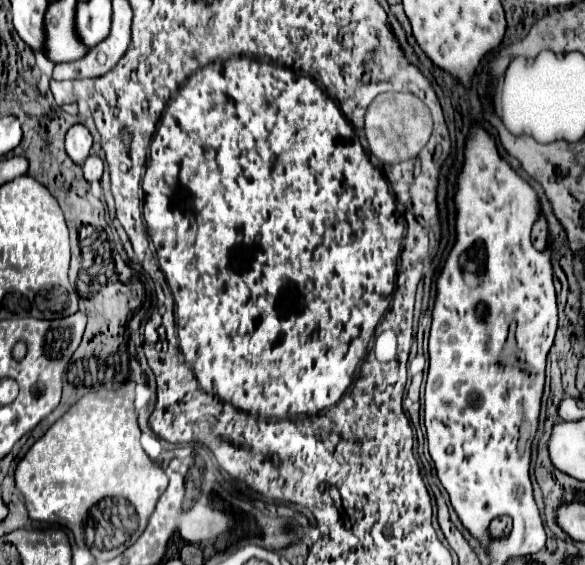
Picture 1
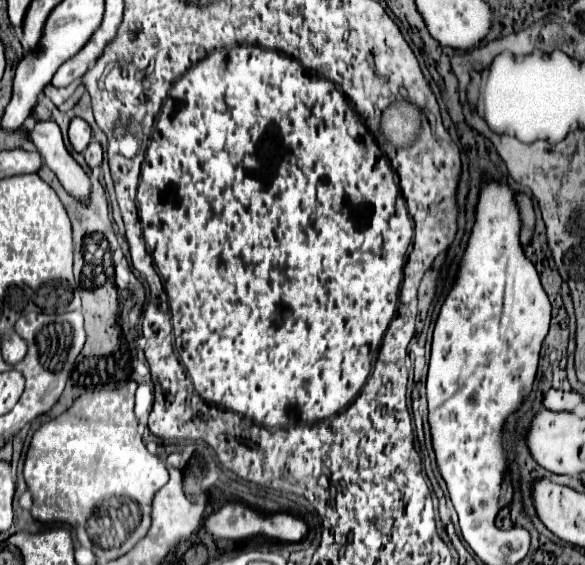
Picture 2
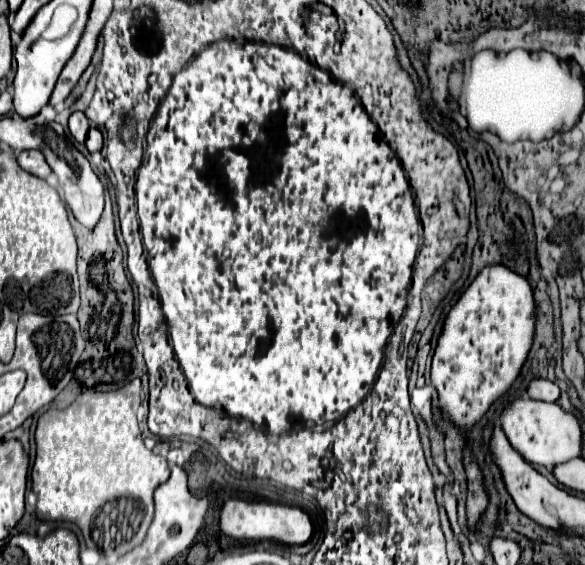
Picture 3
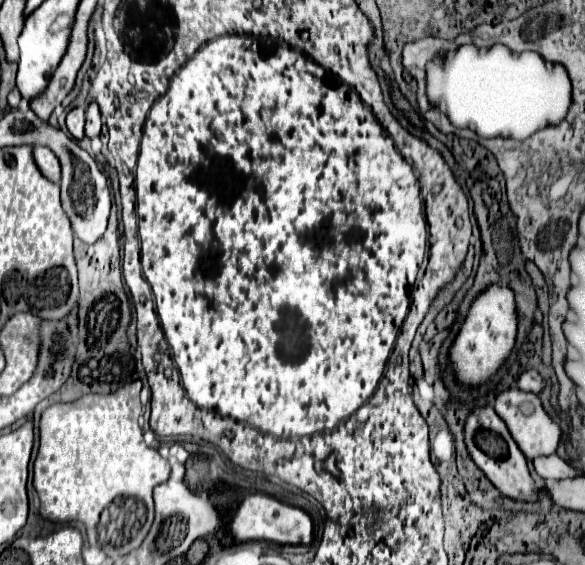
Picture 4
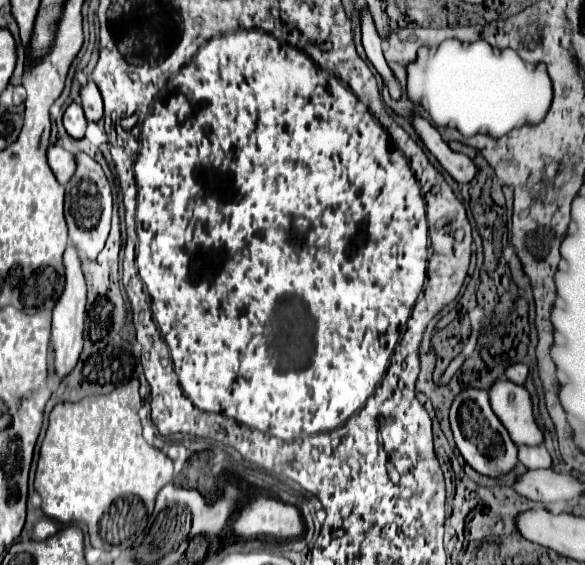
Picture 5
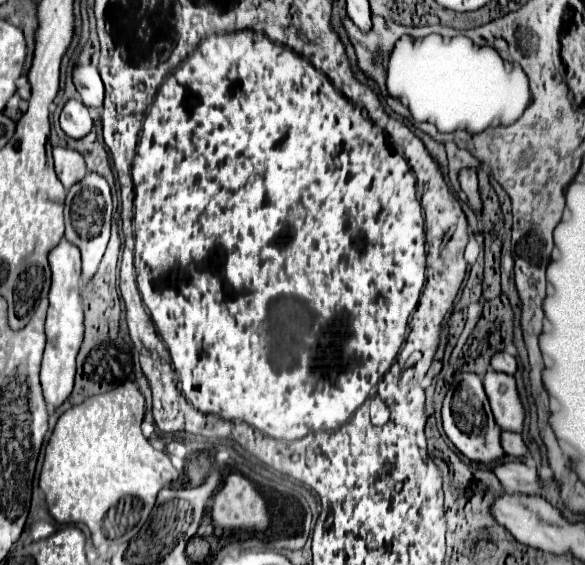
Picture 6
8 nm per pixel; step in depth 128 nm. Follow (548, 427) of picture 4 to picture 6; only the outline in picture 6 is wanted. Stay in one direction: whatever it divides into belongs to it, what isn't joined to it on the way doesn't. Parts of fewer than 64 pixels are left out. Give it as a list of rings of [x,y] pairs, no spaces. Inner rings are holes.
[[[490,370],[484,376],[484,390],[490,400],[496,424],[502,430],[520,434],[524,428],[524,406],[518,398],[514,376]]]

